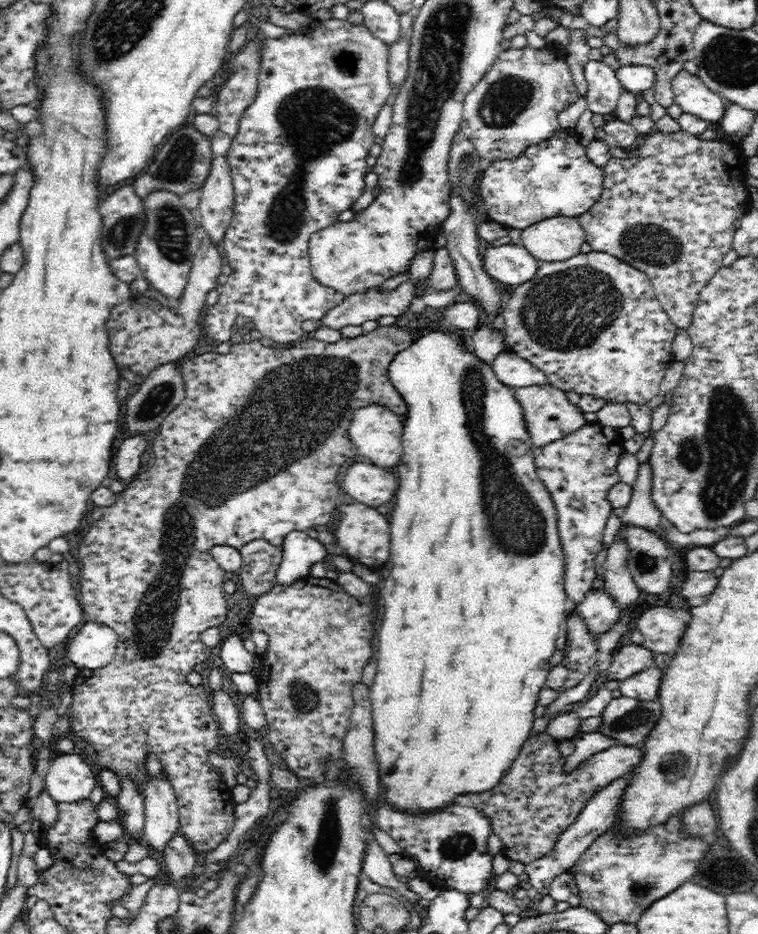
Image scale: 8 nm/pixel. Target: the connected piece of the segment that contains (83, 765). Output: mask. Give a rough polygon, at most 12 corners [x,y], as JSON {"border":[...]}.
{"border":[[80,752],[51,762],[45,791],[56,803],[90,796],[97,773]]}

